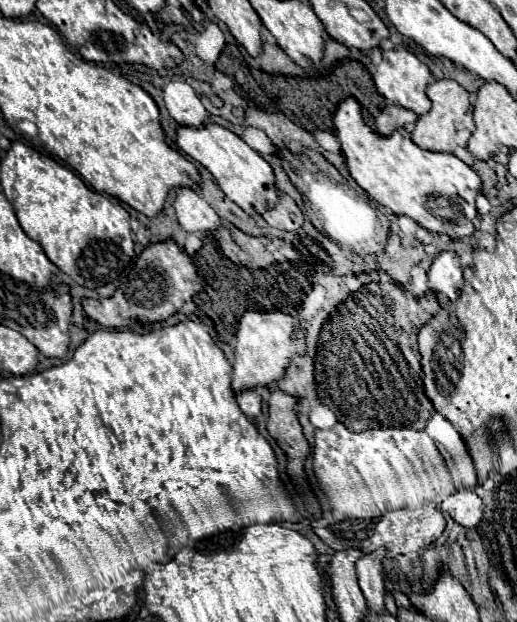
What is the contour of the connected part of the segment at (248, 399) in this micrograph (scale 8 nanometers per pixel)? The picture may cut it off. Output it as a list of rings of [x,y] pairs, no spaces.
[[[250,389],[250,391],[240,391],[240,395],[236,395],[236,401],[242,409],[242,413],[248,417],[248,419],[256,419],[260,415],[260,407],[262,407],[262,397]]]

